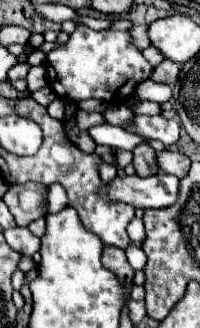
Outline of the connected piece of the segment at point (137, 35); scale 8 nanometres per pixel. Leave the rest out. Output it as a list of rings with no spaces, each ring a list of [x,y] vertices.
[[[132,26],[128,32],[130,32],[130,36],[132,36],[132,44],[134,44],[138,50],[148,48],[148,26]]]

